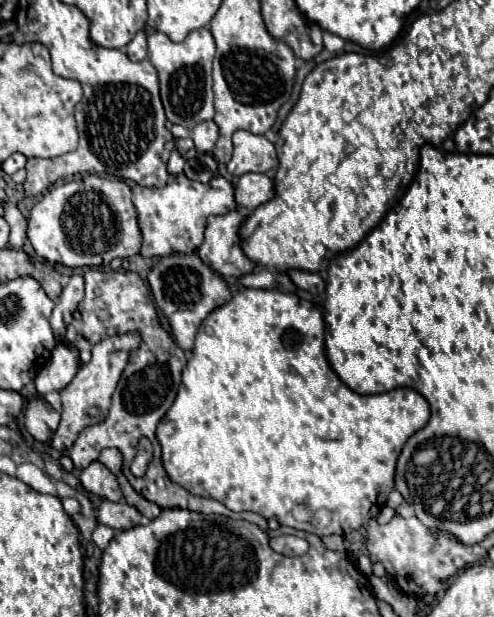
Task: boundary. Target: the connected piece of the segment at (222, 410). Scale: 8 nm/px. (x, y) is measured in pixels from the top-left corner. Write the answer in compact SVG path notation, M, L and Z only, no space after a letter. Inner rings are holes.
M243 288L229 302L217 306L199 326L193 356L187 362L187 366L183 368L183 380L181 380L177 398L157 426L157 440L161 444L161 460L163 460L163 468L165 468L167 476L171 478L171 482L183 486L187 492L191 492L195 496L215 498L217 502L223 502L233 512L243 512L243 510L257 512L265 520L277 518L281 526L291 526L297 530L313 532L317 536L327 536L327 534L349 536L353 530L359 530L371 518L375 518L379 514L379 510L385 506L389 492L393 490L395 462L397 462L397 456L399 456L403 444L407 442L409 436L413 436L417 430L421 430L429 420L429 404L419 392L415 392L411 388L397 388L397 390L373 394L373 396L355 394L339 380L339 376L329 366L329 362L325 358L323 334L325 334L325 322L323 322L321 310L317 306L313 306L311 302L301 300L297 294L285 294L279 290ZM301 502L309 504L311 522L297 522L293 518L293 508ZM319 512L329 512L331 522L327 522L327 524L315 522L315 514L319 514Z

